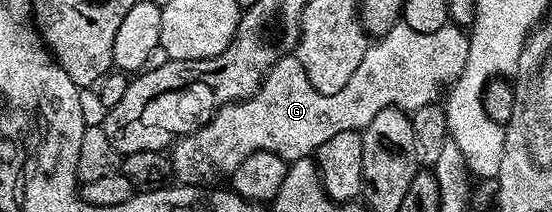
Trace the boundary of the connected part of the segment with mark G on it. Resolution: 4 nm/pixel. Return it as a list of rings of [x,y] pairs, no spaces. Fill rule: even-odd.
[[[397,22],[391,31],[367,46],[364,61],[352,73],[352,81],[340,89],[340,93],[325,95],[320,93],[308,81],[308,73],[304,73],[304,65],[300,65],[297,54],[285,55],[274,63],[274,68],[262,80],[255,95],[246,99],[227,103],[221,107],[217,115],[212,116],[209,123],[196,129],[190,135],[175,139],[169,148],[170,164],[174,170],[174,179],[182,185],[214,185],[217,179],[229,180],[240,161],[244,157],[252,157],[257,151],[271,151],[282,159],[293,161],[313,156],[328,137],[336,137],[336,133],[345,131],[361,132],[380,113],[389,107],[401,107],[407,113],[413,113],[429,103],[438,103],[444,92],[462,76],[464,65],[468,61],[470,48],[469,34],[461,26],[448,25],[444,29],[436,29],[436,33],[416,33],[404,22]]]

